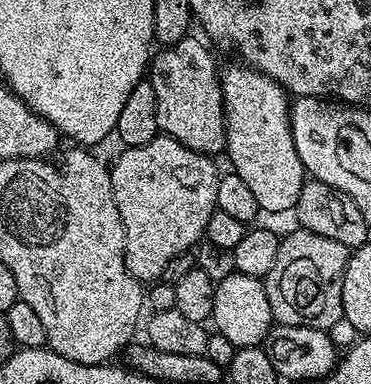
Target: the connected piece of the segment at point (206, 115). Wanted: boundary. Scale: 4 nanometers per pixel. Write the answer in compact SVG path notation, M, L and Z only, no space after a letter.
M193 35L185 36L180 42L165 45L162 52L155 51L148 65L148 79L156 94L156 122L163 136L176 138L184 146L205 156L213 157L214 152L221 153L226 146L226 115L222 109L222 78L220 67L214 56Z

